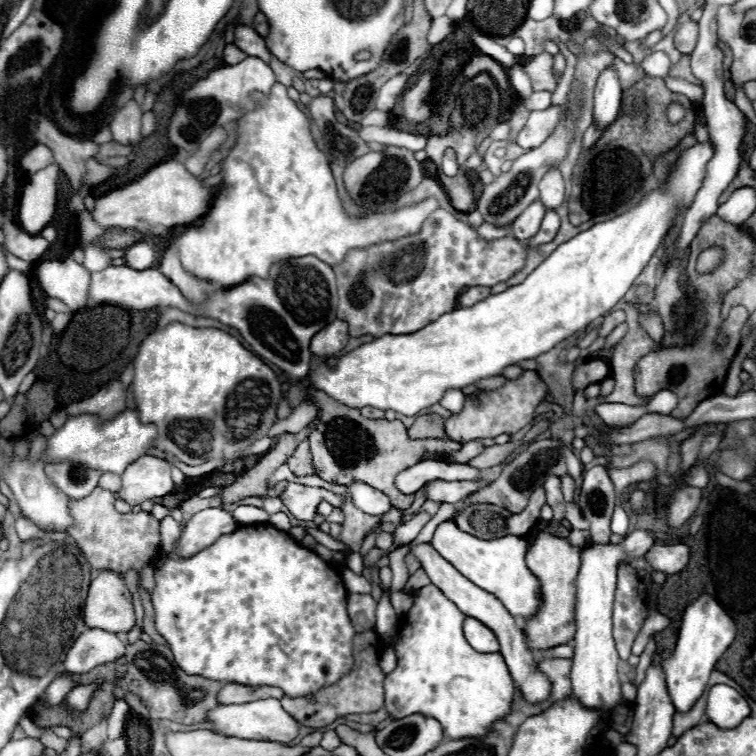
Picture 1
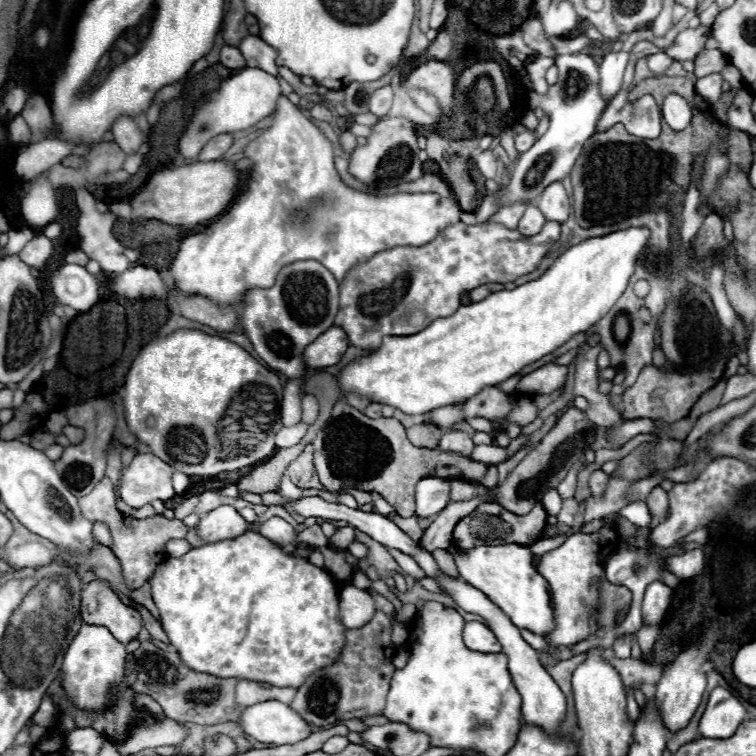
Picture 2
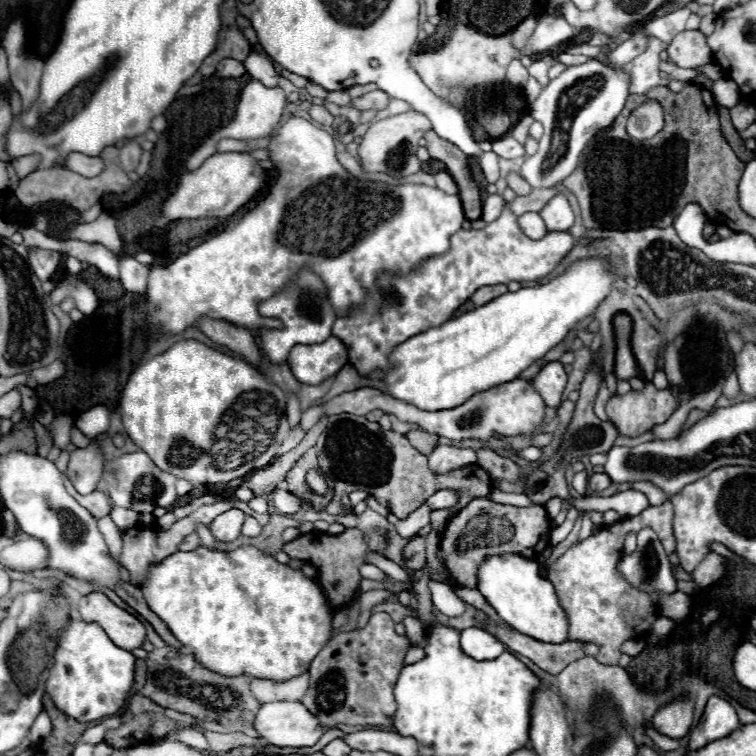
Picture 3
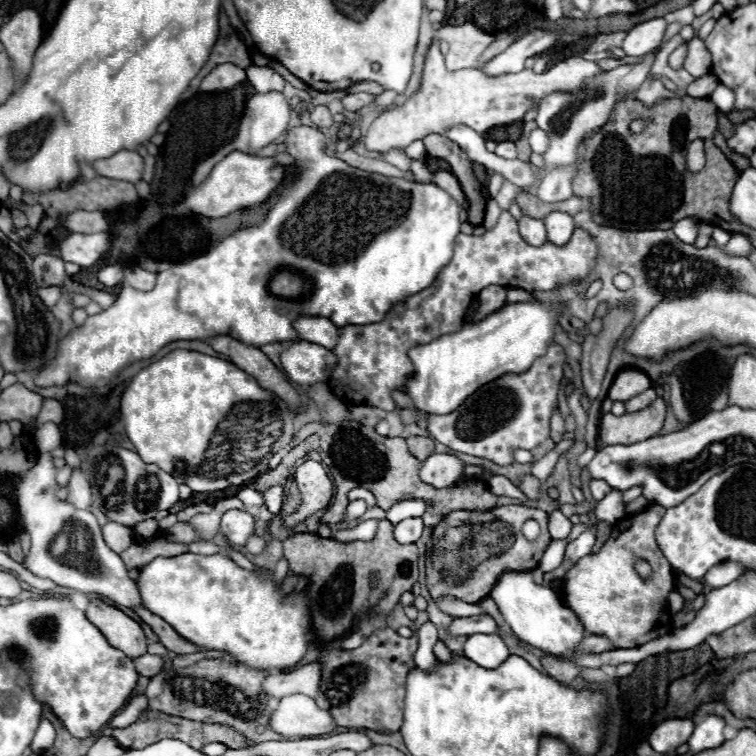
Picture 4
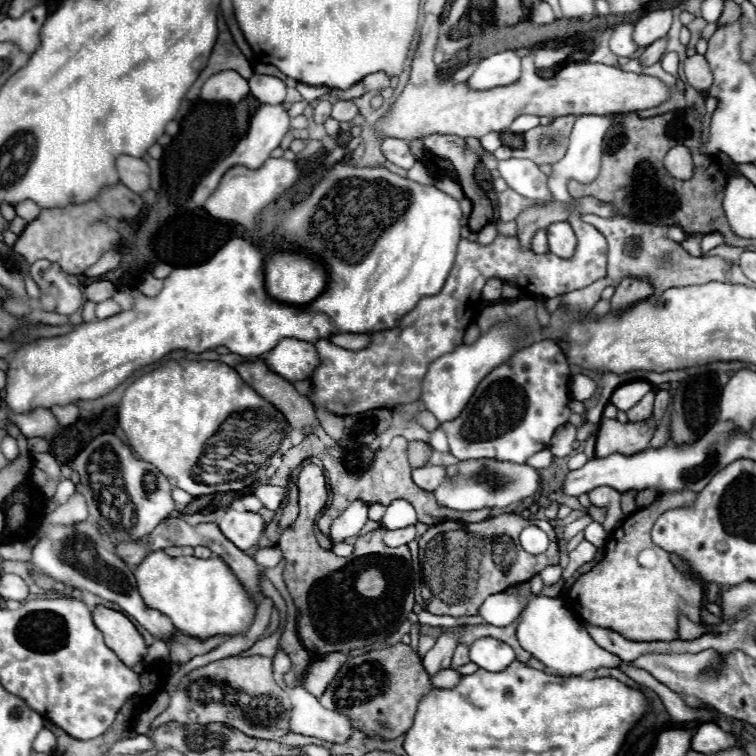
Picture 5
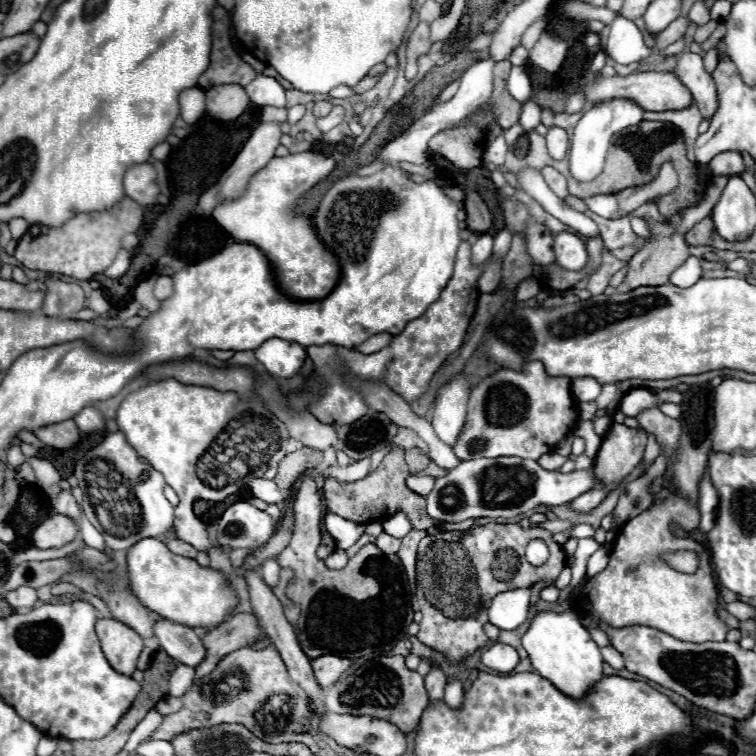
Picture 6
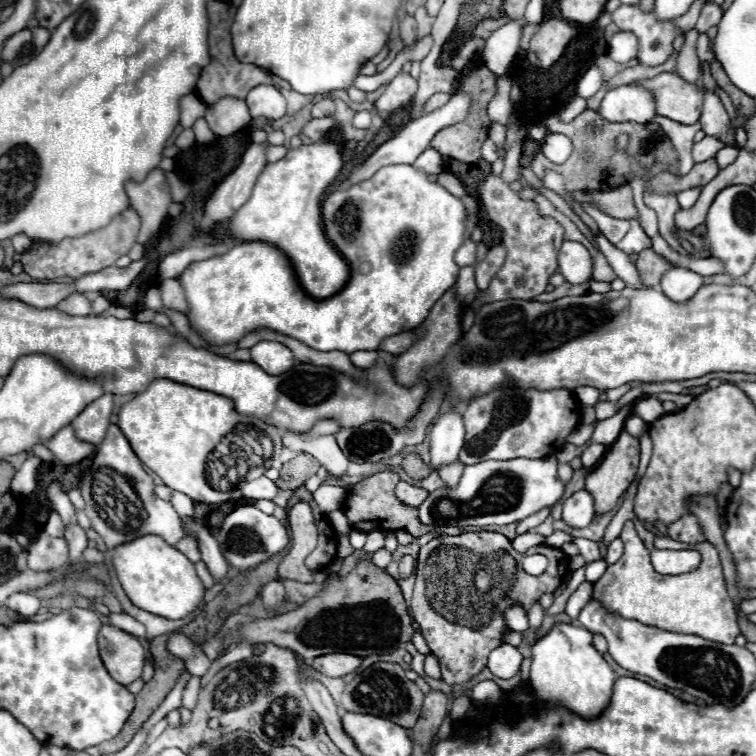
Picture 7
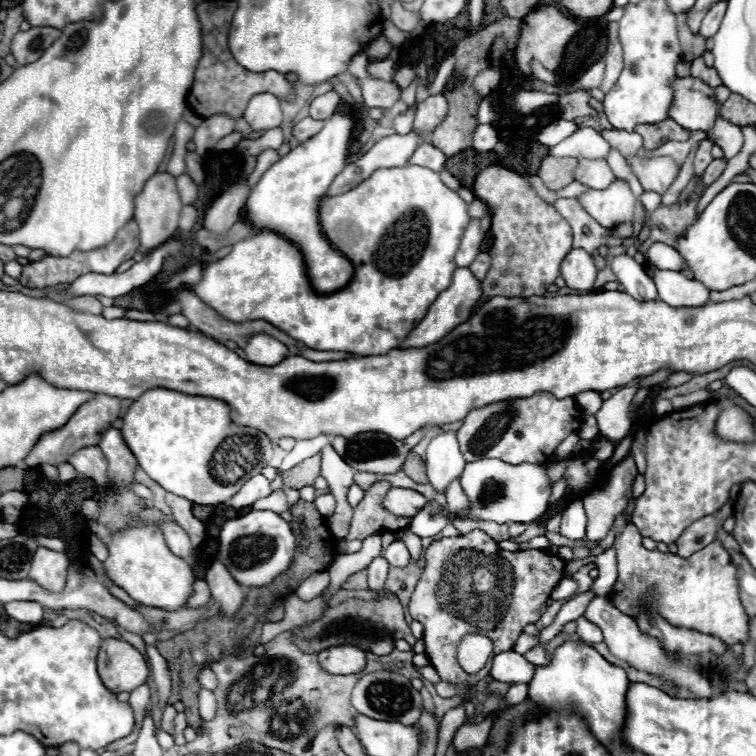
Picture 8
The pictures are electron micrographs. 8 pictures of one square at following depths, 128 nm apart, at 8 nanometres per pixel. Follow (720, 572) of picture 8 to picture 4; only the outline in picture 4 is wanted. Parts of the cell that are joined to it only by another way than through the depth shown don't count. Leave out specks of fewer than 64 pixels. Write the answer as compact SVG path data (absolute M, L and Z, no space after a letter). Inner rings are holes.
M658 504L648 506L644 512L630 516L628 524L630 528L624 530L624 518L620 522L614 524L610 538L604 542L604 546L598 552L590 552L586 556L582 556L572 568L568 568L568 572L564 574L564 600L566 606L578 616L578 620L582 622L584 630L596 636L604 636L612 642L612 650L626 650L626 648L636 648L642 646L654 638L666 636L672 626L670 626L670 612L668 612L668 604L666 604L666 596L668 592L676 590L676 582L672 576L672 568L668 564L668 560L664 558L662 552L658 552L658 544L654 538L654 530L656 530L656 520L662 520L664 516L664 508ZM634 558L644 558L650 562L652 566L652 576L648 582L644 582L636 570L634 570Z

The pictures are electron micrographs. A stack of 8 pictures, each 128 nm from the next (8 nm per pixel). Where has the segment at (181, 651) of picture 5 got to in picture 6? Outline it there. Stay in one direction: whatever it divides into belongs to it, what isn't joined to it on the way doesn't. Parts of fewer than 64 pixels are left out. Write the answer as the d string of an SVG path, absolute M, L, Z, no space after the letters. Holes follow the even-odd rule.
M236 614L232 616L228 622L220 624L218 628L210 630L208 634L202 636L202 644L206 648L206 656L200 664L200 668L196 670L196 678L206 676L210 670L214 670L214 666L230 652L250 646L256 640L264 638L262 630L258 628L258 622L252 614Z

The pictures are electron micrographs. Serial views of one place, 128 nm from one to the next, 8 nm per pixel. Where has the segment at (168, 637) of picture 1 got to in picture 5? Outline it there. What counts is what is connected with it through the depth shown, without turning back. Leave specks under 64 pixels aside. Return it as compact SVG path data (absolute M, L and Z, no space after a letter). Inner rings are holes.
M162 550L148 554L134 570L140 596L146 606L162 612L170 622L188 636L214 638L214 636L244 636L254 624L258 602L242 586L230 566L218 558L180 556L170 558Z

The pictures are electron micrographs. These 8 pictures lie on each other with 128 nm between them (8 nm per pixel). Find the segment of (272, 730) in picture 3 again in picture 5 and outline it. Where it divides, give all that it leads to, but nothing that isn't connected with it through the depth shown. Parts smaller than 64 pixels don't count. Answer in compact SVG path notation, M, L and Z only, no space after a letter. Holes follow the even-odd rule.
M288 688L288 696L292 704L290 720L288 720L290 732L302 736L314 736L330 744L348 742L348 738L354 732L348 718L342 718L342 714L334 714L332 710L326 710L318 702L318 698L306 694L306 690L302 688Z

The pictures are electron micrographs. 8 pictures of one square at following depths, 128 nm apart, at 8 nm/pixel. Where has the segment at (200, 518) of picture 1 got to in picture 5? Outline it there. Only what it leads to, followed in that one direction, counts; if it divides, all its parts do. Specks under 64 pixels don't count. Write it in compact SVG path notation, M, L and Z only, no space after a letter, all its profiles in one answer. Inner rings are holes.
M226 510L224 518L220 520L220 530L234 542L240 550L250 550L258 544L258 538L264 530L264 520L260 514L254 512L240 512L240 510Z

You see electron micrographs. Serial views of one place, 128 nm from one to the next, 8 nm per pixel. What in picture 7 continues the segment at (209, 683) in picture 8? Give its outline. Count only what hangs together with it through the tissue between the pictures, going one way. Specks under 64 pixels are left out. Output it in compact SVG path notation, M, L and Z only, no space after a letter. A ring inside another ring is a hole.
M172 632L170 638L168 638L168 652L172 656L178 656L186 670L194 676L204 676L210 668L210 658L204 654L204 650L200 648L200 644L196 644L190 636L186 634L178 634L178 632Z

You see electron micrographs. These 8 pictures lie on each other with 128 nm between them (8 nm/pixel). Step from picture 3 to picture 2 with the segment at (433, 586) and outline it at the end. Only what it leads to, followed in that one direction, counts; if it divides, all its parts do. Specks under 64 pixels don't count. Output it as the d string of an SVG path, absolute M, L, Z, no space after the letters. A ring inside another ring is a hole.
M387 547L387 550L405 573L416 577L417 579L426 577L424 571L418 566L413 558L408 555L403 555L402 552L393 548Z

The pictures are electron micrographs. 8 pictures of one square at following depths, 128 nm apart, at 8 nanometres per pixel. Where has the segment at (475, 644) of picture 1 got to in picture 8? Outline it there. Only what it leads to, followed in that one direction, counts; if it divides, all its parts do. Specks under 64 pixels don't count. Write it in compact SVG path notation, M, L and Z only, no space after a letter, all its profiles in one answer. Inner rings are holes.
M514 650L500 652L492 660L490 676L498 682L510 682L510 684L530 682L530 678L534 676L534 664L530 664L522 654Z

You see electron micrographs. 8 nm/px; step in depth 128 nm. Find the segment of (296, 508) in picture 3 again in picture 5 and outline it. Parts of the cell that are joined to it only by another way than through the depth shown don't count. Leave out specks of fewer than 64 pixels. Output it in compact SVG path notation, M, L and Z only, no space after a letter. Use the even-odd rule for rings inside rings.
M260 484L254 494L262 500L264 508L278 510L280 504L282 504L282 500L284 500L284 496L286 496L286 488L282 488L282 486L270 486L270 484Z

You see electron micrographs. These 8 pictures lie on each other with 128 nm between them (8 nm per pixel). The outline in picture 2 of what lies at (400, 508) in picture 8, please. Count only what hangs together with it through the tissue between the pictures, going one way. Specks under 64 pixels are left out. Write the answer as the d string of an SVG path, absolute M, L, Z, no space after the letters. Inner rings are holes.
M446 430L444 436L440 438L440 448L442 450L454 450L454 452L460 452L460 454L470 456L470 452L474 448L474 442L462 430Z

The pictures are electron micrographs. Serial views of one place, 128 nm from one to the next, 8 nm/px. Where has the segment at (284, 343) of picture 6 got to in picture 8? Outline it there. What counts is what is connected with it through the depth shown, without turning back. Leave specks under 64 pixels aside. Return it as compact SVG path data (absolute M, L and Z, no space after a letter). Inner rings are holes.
M256 334L254 338L250 338L244 352L246 352L248 362L260 364L260 366L276 366L284 358L290 356L290 350L286 348L286 344L278 342L276 338L270 338L266 334Z

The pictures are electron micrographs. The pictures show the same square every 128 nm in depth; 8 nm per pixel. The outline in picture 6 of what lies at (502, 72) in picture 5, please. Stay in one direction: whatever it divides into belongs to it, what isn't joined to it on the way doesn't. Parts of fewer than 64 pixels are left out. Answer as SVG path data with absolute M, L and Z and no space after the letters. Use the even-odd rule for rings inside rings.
M486 58L476 62L474 66L470 66L464 74L462 74L462 82L458 92L454 94L454 98L450 98L444 104L436 104L430 112L426 112L420 120L416 120L408 130L404 130L398 138L390 140L384 150L380 160L382 162L412 162L412 164L424 164L428 160L428 140L436 134L442 132L446 128L450 128L454 122L460 122L462 118L466 118L466 114L470 114L470 110L476 110L480 104L488 102L492 90L494 90L494 66L496 62ZM512 66L510 76L506 80L508 92L518 100L518 102L526 102L530 98L532 86L530 86L530 78L526 74L526 70L522 66Z

